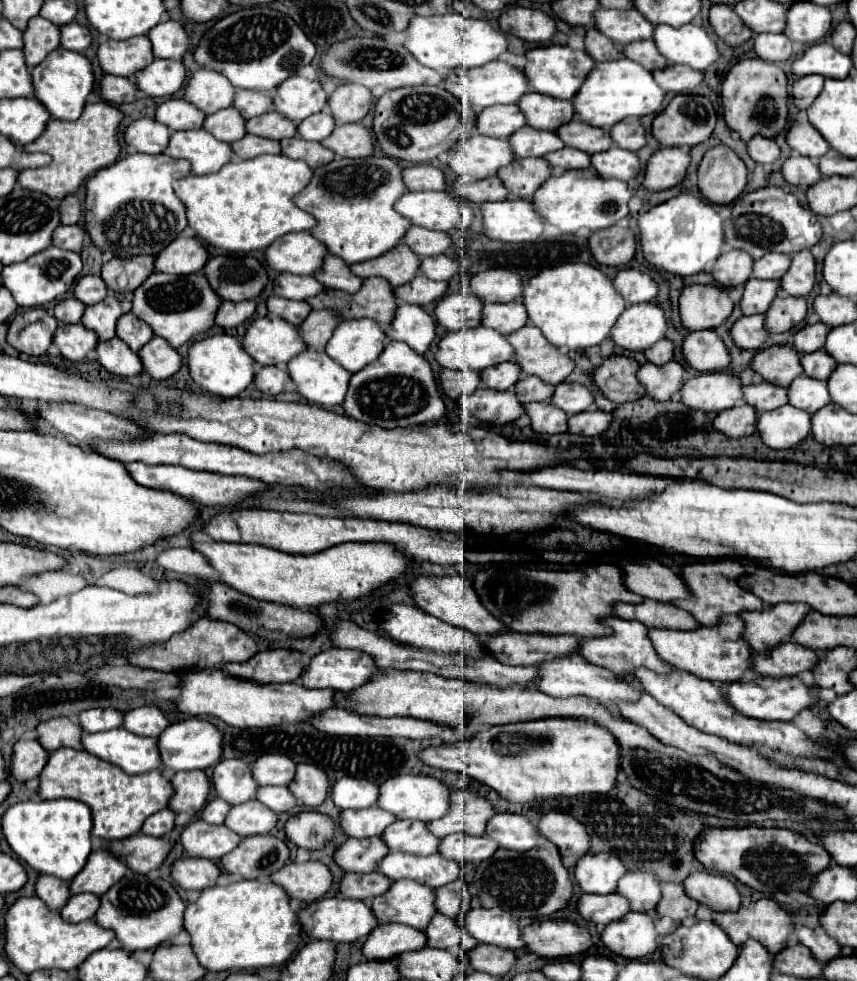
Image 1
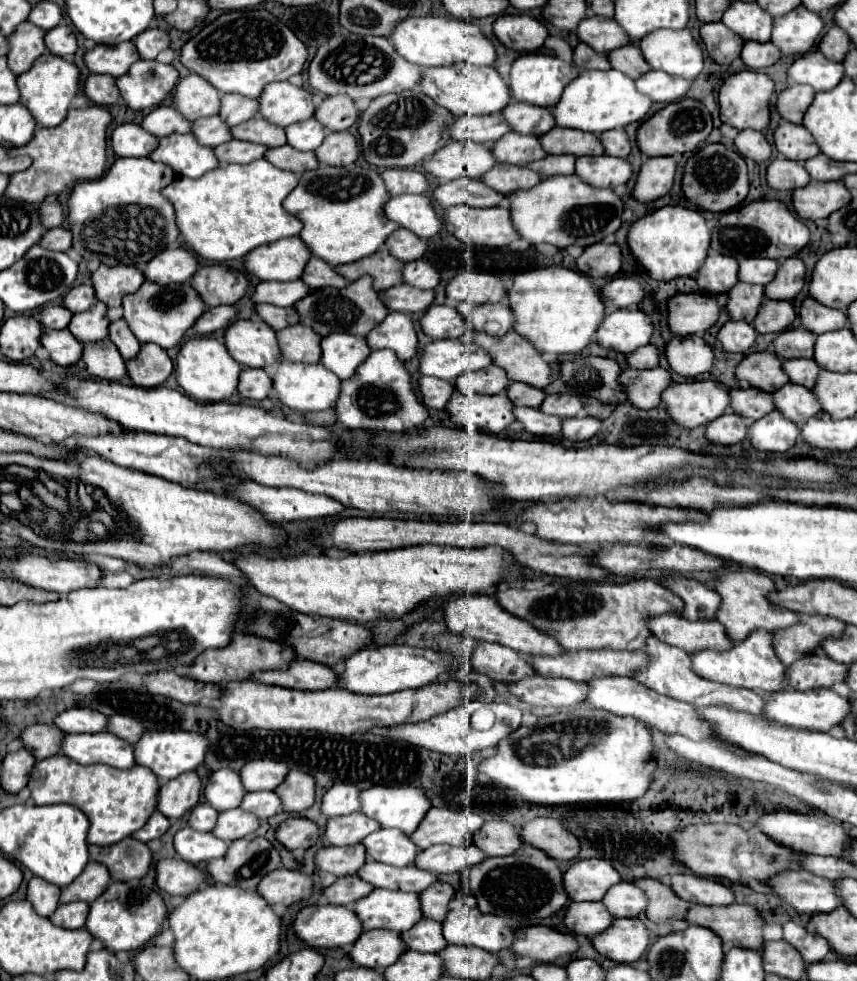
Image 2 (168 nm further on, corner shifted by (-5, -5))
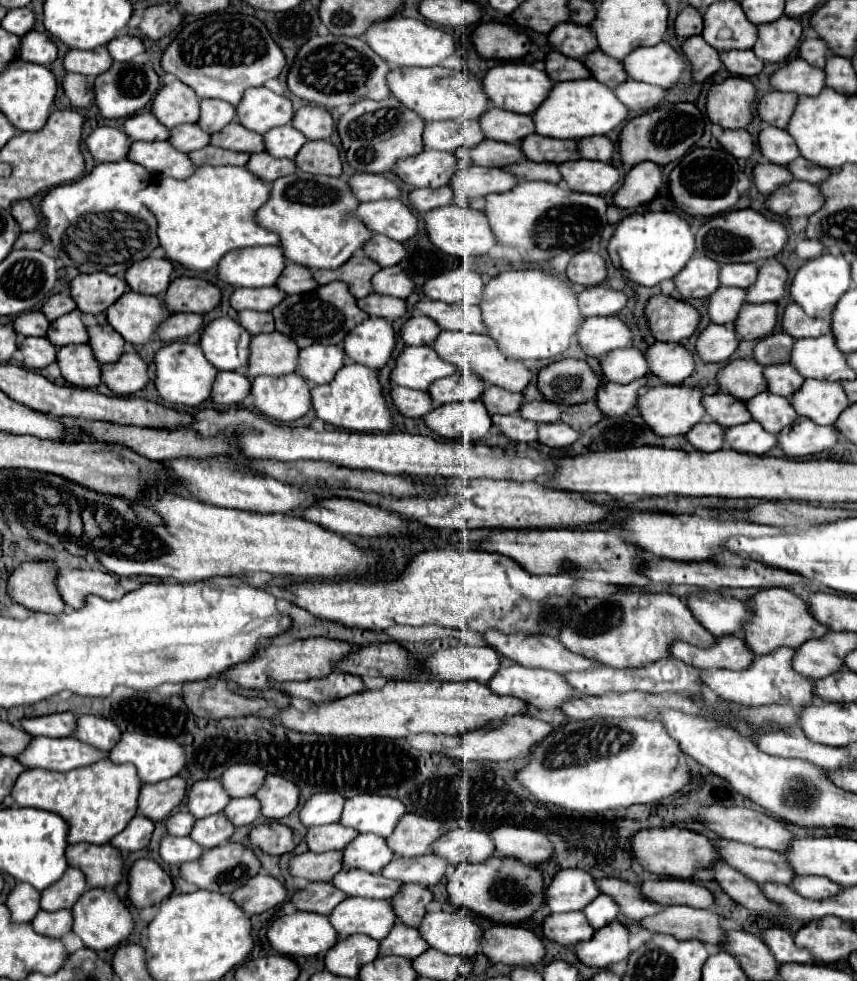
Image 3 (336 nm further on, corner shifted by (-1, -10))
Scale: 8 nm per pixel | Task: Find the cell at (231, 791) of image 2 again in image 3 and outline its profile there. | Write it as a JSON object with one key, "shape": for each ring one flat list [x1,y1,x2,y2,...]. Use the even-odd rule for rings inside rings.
{"shape":[[205,779,205,781,197,781,189,789,187,807,197,819,201,819,201,817,221,813,229,801,231,797,227,795,225,787,217,779]]}

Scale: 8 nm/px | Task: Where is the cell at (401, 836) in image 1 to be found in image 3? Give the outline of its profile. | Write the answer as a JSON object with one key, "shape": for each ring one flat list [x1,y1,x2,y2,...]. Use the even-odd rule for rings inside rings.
{"shape":[[359,835,343,849,343,867,345,869,365,869,369,873,379,873,387,863,395,859,395,853,389,849,387,841,379,835]]}

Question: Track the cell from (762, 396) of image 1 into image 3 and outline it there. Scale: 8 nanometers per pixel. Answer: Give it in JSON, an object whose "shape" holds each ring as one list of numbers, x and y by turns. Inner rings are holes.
{"shape":[[715,393,703,397,703,405,707,407,707,417,723,427,733,427,751,421,751,413,747,411,745,403,735,399,727,393]]}

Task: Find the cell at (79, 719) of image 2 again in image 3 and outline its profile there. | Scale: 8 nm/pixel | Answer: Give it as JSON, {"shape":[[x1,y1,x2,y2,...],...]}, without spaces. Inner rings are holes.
{"shape":[[55,713,55,715,43,715,43,717,35,717,35,719,23,719,21,727,37,737,71,737,75,733,75,725,77,725,77,715,73,713]]}

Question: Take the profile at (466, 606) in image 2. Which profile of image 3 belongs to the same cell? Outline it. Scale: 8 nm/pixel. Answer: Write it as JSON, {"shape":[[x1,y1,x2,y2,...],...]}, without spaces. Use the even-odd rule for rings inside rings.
{"shape":[[487,629,483,633,483,639,489,647,493,647,501,655,505,655,507,659,511,659,519,665,525,665,525,667,539,667,539,669,549,669,549,671,557,671,557,673,567,673,567,671,585,671,587,667,597,667,599,665,593,659,585,659,581,655,575,655,575,653,567,651,557,639,547,637,547,635,527,635,527,633,505,635,499,629]]}

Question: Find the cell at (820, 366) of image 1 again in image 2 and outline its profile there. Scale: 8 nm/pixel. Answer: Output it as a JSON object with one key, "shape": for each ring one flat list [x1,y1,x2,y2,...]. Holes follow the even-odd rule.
{"shape":[[785,360,783,368,787,370,793,384,805,388,811,388,823,370,815,360]]}

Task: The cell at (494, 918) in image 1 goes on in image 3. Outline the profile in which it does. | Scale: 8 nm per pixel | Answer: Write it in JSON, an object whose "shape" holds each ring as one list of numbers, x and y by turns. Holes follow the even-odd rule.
{"shape":[[427,913,419,931,427,943,447,955,475,957,481,953,483,927,467,915,459,913]]}

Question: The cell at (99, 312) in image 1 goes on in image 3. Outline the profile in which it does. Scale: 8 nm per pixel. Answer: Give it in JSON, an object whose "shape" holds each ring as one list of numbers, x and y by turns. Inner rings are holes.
{"shape":[[79,309,71,311,71,315,63,315,51,323,51,331,47,333,47,339,55,343,57,347,69,345,69,343,87,343,89,331,83,323,83,313]]}

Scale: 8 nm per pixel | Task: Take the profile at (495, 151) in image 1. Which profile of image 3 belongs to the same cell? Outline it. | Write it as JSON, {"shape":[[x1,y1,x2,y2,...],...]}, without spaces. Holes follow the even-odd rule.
{"shape":[[423,151,411,159,397,163,395,173,413,187,443,187,449,185,457,171,457,157,449,151]]}

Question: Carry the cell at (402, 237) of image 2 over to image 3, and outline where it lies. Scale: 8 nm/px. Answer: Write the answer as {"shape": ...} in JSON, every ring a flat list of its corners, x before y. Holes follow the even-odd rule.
{"shape":[[373,235,367,245,363,247,365,255,369,255,375,263,379,263,381,267,391,267,397,265,405,255,407,249,403,243,389,239,387,235]]}

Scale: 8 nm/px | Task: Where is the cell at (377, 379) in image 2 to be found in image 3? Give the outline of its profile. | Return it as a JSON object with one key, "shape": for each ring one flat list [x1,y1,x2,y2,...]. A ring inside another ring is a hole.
{"shape":[[361,363,345,365,331,383,315,385,311,389,311,395,317,417,329,425,367,433,389,433,393,429,393,411,383,395,377,371,371,367,365,367]]}

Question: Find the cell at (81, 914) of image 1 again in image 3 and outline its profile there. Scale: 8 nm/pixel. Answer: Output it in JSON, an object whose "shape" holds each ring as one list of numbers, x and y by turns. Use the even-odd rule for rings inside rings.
{"shape":[[61,909,61,911,55,911,55,913,41,911,41,915,37,915,31,921,31,925,41,935,61,939,63,935,67,935,73,929,73,915,71,915,69,909]]}

